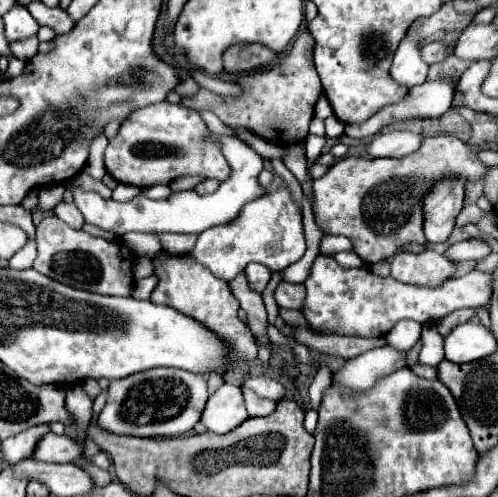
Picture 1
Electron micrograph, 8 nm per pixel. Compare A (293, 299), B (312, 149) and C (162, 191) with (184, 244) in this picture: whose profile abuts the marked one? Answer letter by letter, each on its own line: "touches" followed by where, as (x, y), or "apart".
A: apart
B: apart
C: apart

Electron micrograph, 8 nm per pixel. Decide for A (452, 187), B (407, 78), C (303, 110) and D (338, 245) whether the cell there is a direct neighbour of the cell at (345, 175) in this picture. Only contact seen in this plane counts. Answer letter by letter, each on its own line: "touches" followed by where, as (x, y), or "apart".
A: touches (425, 193)
B: apart
C: apart
D: touches (343, 236)

